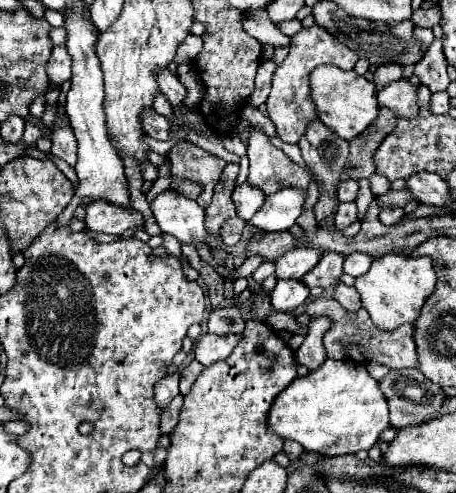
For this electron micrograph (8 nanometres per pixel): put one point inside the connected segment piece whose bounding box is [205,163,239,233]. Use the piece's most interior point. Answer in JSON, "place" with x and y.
{"place":[221,208]}

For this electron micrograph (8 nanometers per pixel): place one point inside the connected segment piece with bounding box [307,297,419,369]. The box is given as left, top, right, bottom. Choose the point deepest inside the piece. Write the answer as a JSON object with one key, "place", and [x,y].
{"place":[353,337]}

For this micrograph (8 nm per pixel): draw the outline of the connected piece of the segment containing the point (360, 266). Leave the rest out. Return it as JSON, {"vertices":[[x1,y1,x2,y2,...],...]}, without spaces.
{"vertices":[[353,253,353,255,347,255,345,257,345,263,343,263,343,271,353,275,353,277,359,277,363,275,365,271,369,271,373,263,373,257,371,255,365,255,365,253]]}

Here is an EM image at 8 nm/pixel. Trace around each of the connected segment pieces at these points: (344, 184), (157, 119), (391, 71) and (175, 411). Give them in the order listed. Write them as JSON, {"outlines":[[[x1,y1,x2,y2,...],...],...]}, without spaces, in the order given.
{"outlines":[[[353,179,341,181,341,183,339,183,339,191,337,191,339,201,355,201,355,197,357,197,357,189,359,189,357,181,353,181]],[[145,111,145,115,141,115,141,127,145,135,161,141,169,139,169,133,171,133,171,123,165,117,157,115,155,111]],[[387,63,387,65,379,65,377,67,375,77,373,77,373,83,377,85,377,91,379,91,385,85,389,85,391,81,399,81,399,79,403,79,403,67,401,65]],[[177,395,177,397,163,409,163,415,161,415,161,433,163,433,163,435,165,435,165,433,171,433,173,427,177,425,181,405,183,405,183,397]]]}

